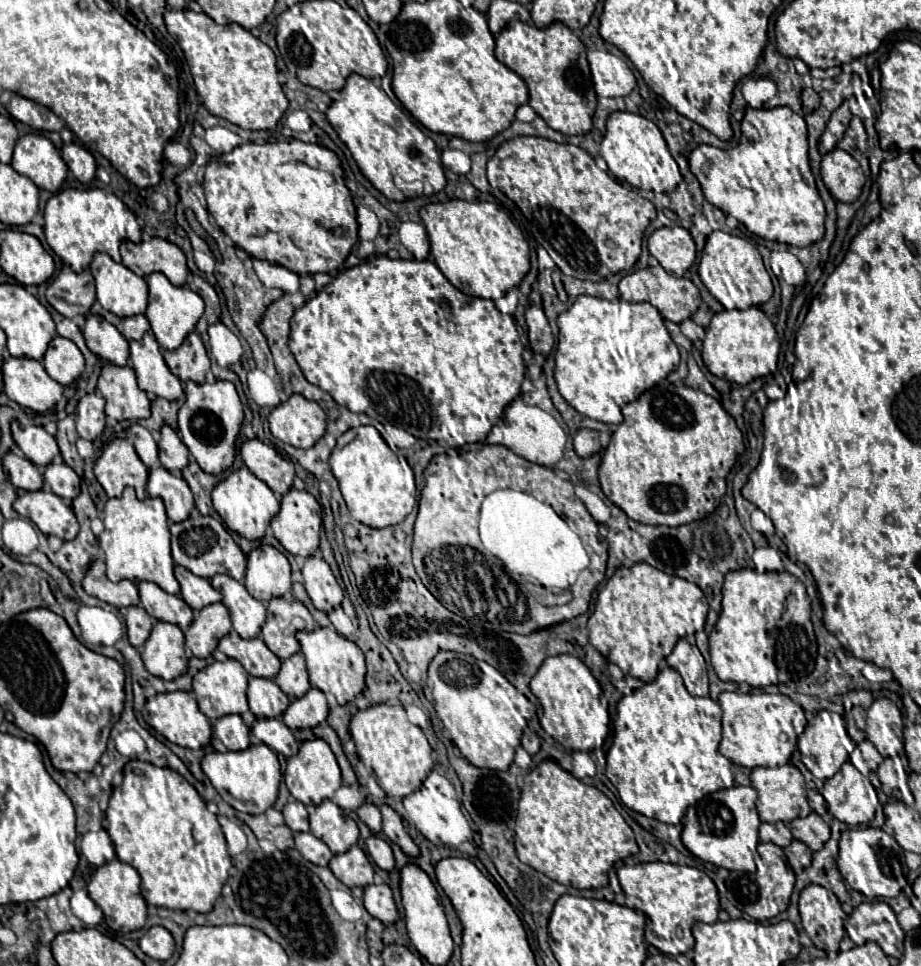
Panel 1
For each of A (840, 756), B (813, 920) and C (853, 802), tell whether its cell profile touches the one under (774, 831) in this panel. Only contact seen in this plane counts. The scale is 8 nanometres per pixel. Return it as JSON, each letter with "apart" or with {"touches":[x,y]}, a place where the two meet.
{"A":"apart","B":"apart","C":"apart"}

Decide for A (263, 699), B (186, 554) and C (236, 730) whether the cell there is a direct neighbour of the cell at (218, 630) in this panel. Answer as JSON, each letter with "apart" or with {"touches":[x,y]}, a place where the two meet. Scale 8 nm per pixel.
{"A":"apart","B":"apart","C":"apart"}

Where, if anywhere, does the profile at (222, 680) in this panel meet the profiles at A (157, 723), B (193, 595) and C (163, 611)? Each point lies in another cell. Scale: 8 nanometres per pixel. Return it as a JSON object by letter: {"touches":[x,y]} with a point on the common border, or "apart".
{"A":{"touches":[199,706]},"B":"apart","C":"apart"}

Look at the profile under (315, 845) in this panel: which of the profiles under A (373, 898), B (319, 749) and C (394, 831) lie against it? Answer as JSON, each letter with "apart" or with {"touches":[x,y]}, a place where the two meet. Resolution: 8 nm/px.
{"A":"apart","B":"apart","C":"apart"}

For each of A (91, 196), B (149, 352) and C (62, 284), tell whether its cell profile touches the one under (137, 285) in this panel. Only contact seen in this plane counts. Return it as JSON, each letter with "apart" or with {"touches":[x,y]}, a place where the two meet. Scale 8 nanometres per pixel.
{"A":{"touches":[107,255]},"B":"apart","C":{"touches":[94,283]}}

